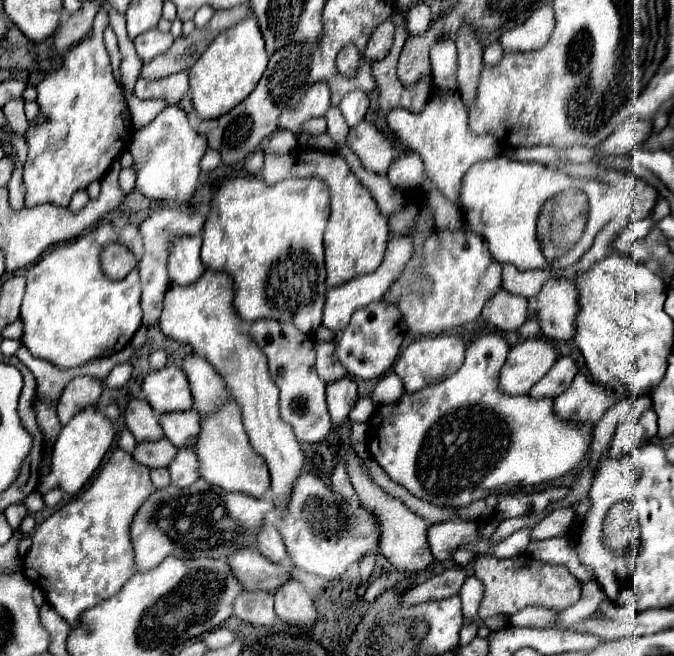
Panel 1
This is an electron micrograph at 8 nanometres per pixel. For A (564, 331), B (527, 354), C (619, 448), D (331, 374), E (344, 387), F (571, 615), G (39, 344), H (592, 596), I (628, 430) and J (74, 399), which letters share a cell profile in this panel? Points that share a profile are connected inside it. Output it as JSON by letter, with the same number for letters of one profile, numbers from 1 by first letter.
{"A":1,"B":2,"C":3,"D":4,"E":5,"F":6,"G":7,"H":6,"I":3,"J":8}

